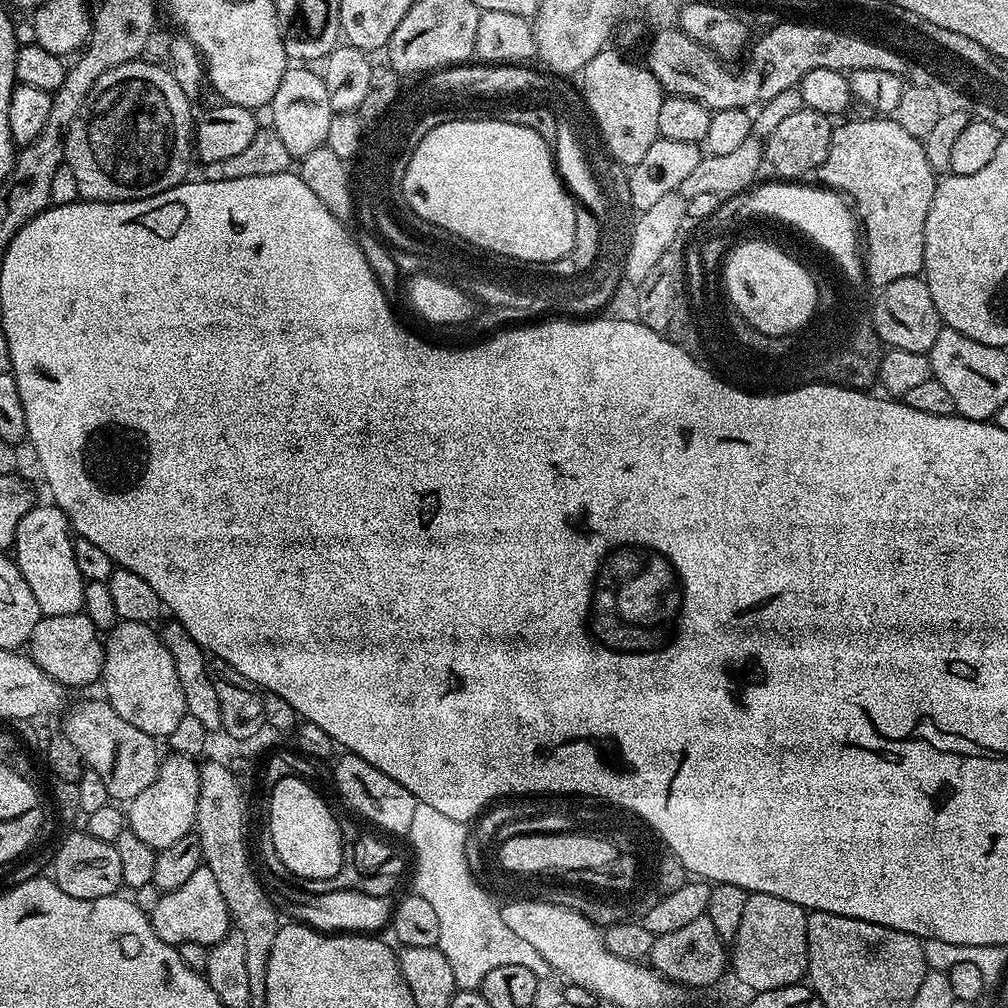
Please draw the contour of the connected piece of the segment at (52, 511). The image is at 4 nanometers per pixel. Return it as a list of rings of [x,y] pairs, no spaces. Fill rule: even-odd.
[[[51,502],[37,503],[18,522],[14,559],[26,586],[34,593],[41,617],[61,616],[84,611],[84,575],[74,562],[74,533],[69,525],[68,516]]]

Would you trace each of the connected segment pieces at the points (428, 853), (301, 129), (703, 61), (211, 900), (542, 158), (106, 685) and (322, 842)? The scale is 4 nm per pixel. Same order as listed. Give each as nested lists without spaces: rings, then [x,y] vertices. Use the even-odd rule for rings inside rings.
[[[417,803],[414,810],[414,822],[406,834],[407,839],[412,839],[412,848],[416,851],[416,888],[414,888],[414,892],[415,895],[426,898],[426,902],[430,902],[430,906],[438,918],[438,938],[440,939],[438,947],[442,950],[442,954],[446,954],[446,958],[450,958],[450,970],[454,970],[454,982],[457,989],[479,989],[486,974],[490,974],[490,970],[496,969],[497,966],[526,966],[526,970],[534,970],[536,976],[547,977],[546,974],[549,975],[550,969],[546,958],[542,958],[538,954],[538,950],[534,950],[534,946],[530,946],[530,942],[522,942],[522,938],[518,938],[518,934],[514,934],[514,930],[510,930],[510,926],[493,922],[496,912],[489,907],[488,900],[481,895],[480,889],[473,887],[468,873],[464,870],[464,864],[458,864],[460,866],[458,876],[444,876],[444,864],[448,862],[448,856],[444,856],[444,852],[448,852],[448,848],[444,848],[444,846],[448,846],[448,844],[444,844],[444,840],[448,834],[450,832],[446,826],[446,814],[434,810],[434,806]]]
[[[292,66],[282,78],[278,90],[270,105],[272,111],[271,131],[282,138],[286,150],[290,150],[293,158],[310,154],[310,150],[318,150],[329,143],[331,120],[330,94],[326,94],[326,82],[319,71],[311,72],[308,66]]]
[[[673,27],[663,29],[659,42],[650,52],[646,66],[654,78],[658,78],[667,95],[694,98],[712,112],[731,108],[748,110],[752,108],[751,104],[761,106],[776,94],[797,87],[801,78],[810,74],[810,70],[838,70],[845,74],[858,70],[894,73],[899,67],[896,56],[889,55],[884,49],[814,28],[780,28],[756,48],[756,56],[750,62],[736,67],[712,60],[694,38]]]
[[[205,866],[194,870],[194,874],[190,874],[190,878],[182,882],[182,886],[178,886],[178,890],[163,893],[150,919],[154,926],[154,934],[158,934],[162,942],[177,946],[182,942],[202,942],[211,946],[230,931],[226,901],[218,890],[214,875]]]
[[[455,120],[439,124],[437,128],[424,132],[416,144],[416,149],[412,152],[409,165],[406,166],[404,176],[405,200],[411,211],[420,212],[424,220],[429,220],[432,224],[437,224],[441,230],[453,230],[460,232],[465,238],[487,242],[488,248],[501,248],[519,259],[529,259],[540,263],[550,263],[563,256],[574,246],[574,228],[576,227],[576,215],[578,204],[570,195],[568,188],[557,172],[557,164],[554,159],[553,149],[548,148],[546,142],[534,133],[533,130],[524,126],[512,125],[510,122],[495,120]]]
[[[117,621],[115,627],[107,633],[104,643],[103,674],[100,686],[104,688],[104,698],[112,709],[116,710],[126,722],[142,730],[153,738],[167,738],[176,729],[181,718],[187,713],[185,694],[178,680],[177,668],[170,652],[166,650],[159,631],[152,624]]]
[[[293,774],[282,778],[280,782],[270,788],[272,797],[268,800],[268,836],[272,839],[271,851],[276,852],[281,862],[285,864],[293,877],[301,881],[306,879],[334,878],[339,868],[344,864],[346,841],[339,830],[337,813],[328,809],[328,804],[307,784],[299,780],[299,775]]]

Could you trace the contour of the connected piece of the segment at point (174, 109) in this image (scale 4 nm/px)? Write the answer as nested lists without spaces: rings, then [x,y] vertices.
[[[148,58],[114,66],[94,82],[78,118],[64,137],[64,163],[74,170],[81,197],[113,204],[123,200],[141,200],[162,194],[189,179],[188,163],[194,160],[193,101],[188,100],[175,82],[174,74],[163,64],[151,64]]]

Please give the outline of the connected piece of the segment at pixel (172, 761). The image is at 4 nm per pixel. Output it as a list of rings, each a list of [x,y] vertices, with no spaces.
[[[175,754],[165,755],[161,759],[160,769],[154,782],[150,782],[150,786],[146,786],[146,790],[139,792],[134,799],[127,801],[126,824],[130,831],[138,834],[138,838],[142,838],[142,842],[146,842],[146,846],[157,850],[166,846],[174,846],[174,842],[178,842],[178,838],[189,835],[196,822],[196,803],[198,802],[200,786],[199,774],[200,769],[193,757]]]

